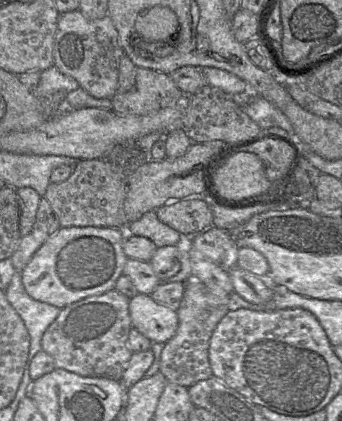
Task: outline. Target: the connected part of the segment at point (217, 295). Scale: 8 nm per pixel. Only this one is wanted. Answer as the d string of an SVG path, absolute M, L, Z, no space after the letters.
M191 278L185 282L183 297L176 311L178 327L174 336L164 344L159 363L159 372L168 383L188 388L213 376L208 355L210 338L229 311L229 300L230 295L219 289L211 289L200 280Z

